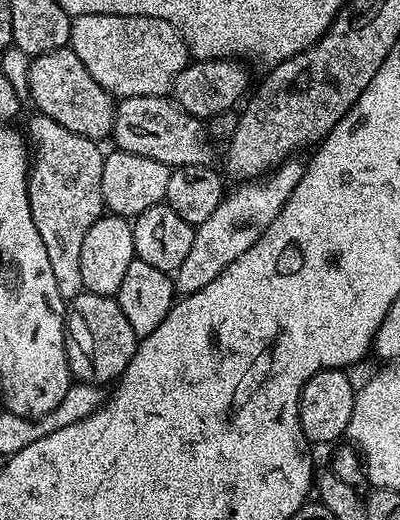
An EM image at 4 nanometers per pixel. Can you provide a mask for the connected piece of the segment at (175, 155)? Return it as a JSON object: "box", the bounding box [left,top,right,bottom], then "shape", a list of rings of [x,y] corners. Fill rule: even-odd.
{"box":[110,96,211,168],"shape":[[[130,96],[121,98],[116,106],[115,123],[112,125],[110,135],[112,140],[114,139],[115,145],[113,146],[119,152],[157,159],[173,168],[182,165],[208,165],[211,162],[211,142],[205,124],[199,118],[185,112],[176,102],[165,96]]]}

